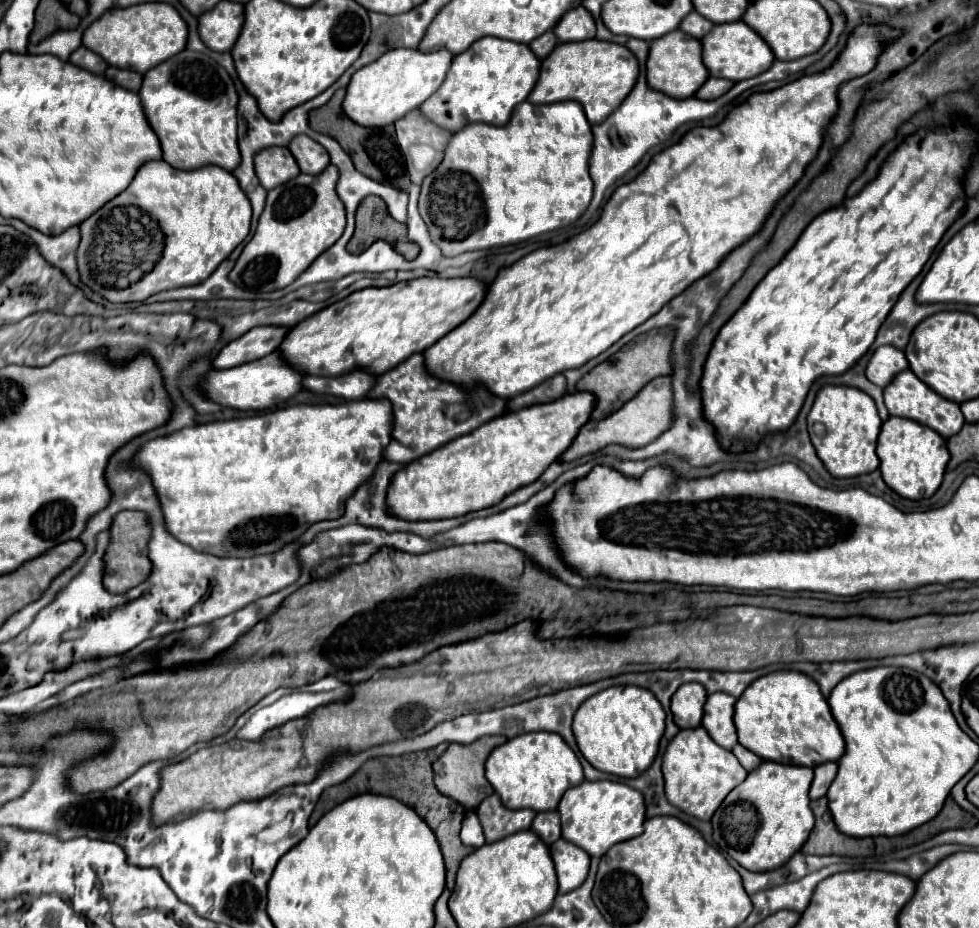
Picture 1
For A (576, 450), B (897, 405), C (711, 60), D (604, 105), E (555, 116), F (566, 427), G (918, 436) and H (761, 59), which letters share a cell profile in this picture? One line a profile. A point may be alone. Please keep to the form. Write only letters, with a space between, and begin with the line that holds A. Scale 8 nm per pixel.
A
B
C H
D
E
F
G

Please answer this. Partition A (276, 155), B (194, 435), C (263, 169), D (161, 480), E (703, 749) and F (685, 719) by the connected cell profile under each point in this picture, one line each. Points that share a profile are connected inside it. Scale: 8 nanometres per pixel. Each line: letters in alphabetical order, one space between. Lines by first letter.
A C
B D
E
F

